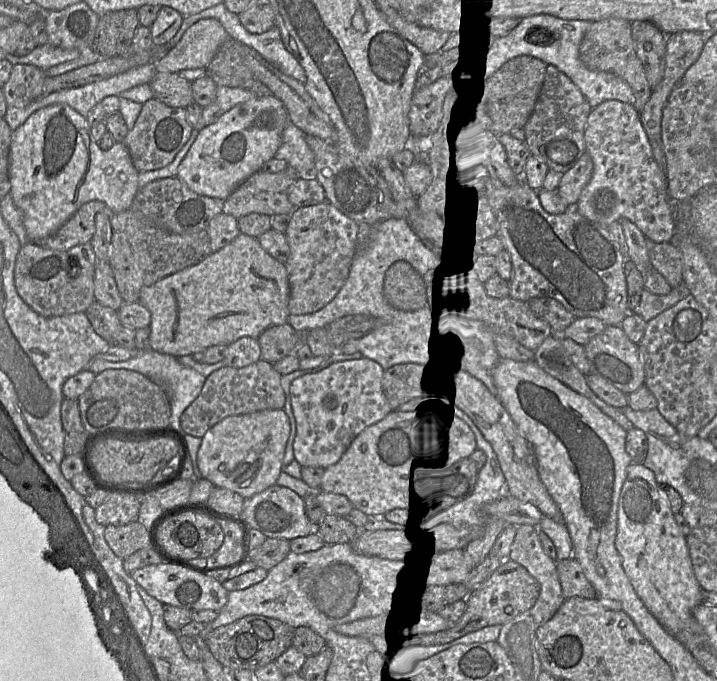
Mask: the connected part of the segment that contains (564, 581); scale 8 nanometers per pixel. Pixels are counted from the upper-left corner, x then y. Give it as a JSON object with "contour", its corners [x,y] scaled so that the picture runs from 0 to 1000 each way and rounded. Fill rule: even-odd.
{"contour":[[[802,819],[777,824],[777,843],[787,877],[831,880],[833,869],[817,849],[809,827]]]}

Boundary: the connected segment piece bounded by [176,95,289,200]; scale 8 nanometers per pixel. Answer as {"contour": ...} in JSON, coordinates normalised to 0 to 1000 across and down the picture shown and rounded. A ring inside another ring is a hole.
{"contour":[[[382,140],[358,142],[332,153],[311,166],[300,181],[278,191],[275,203],[248,244],[245,260],[278,286],[314,294],[335,269],[356,253],[365,250],[368,239],[382,232],[393,210],[393,195],[402,179],[403,172],[397,154]]]}

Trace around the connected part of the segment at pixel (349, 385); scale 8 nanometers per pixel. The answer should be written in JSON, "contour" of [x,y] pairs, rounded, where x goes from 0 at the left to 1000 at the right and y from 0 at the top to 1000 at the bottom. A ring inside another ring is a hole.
{"contour":[[[517,527],[470,532],[456,542],[411,557],[404,567],[404,586],[413,617],[413,642],[409,651],[410,674],[421,686],[450,689],[470,680],[492,646],[512,627],[516,627],[548,605],[536,574],[537,543]]]}

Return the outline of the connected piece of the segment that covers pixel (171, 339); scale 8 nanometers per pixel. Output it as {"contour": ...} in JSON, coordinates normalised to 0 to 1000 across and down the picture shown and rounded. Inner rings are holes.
{"contour":[[[335,342],[319,358],[294,370],[278,386],[199,421],[192,443],[211,461],[209,511],[250,524],[298,507],[319,507],[336,495],[360,496],[372,482],[399,474],[404,463],[403,438],[404,423],[396,386],[372,372],[358,349]]]}

